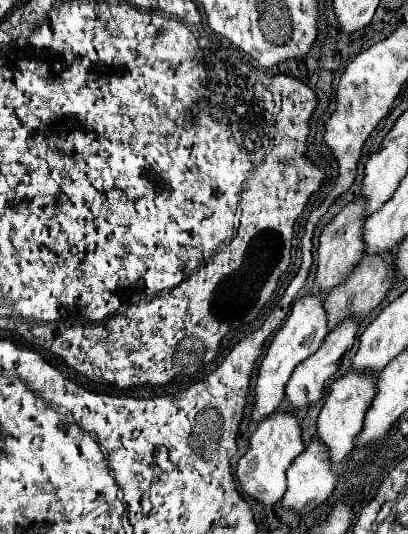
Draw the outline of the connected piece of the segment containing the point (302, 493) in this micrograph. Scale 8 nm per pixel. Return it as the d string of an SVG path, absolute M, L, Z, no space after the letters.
M314 438L288 468L288 490L282 504L284 508L308 514L332 496L334 486L336 474L332 464L324 460L324 444Z

